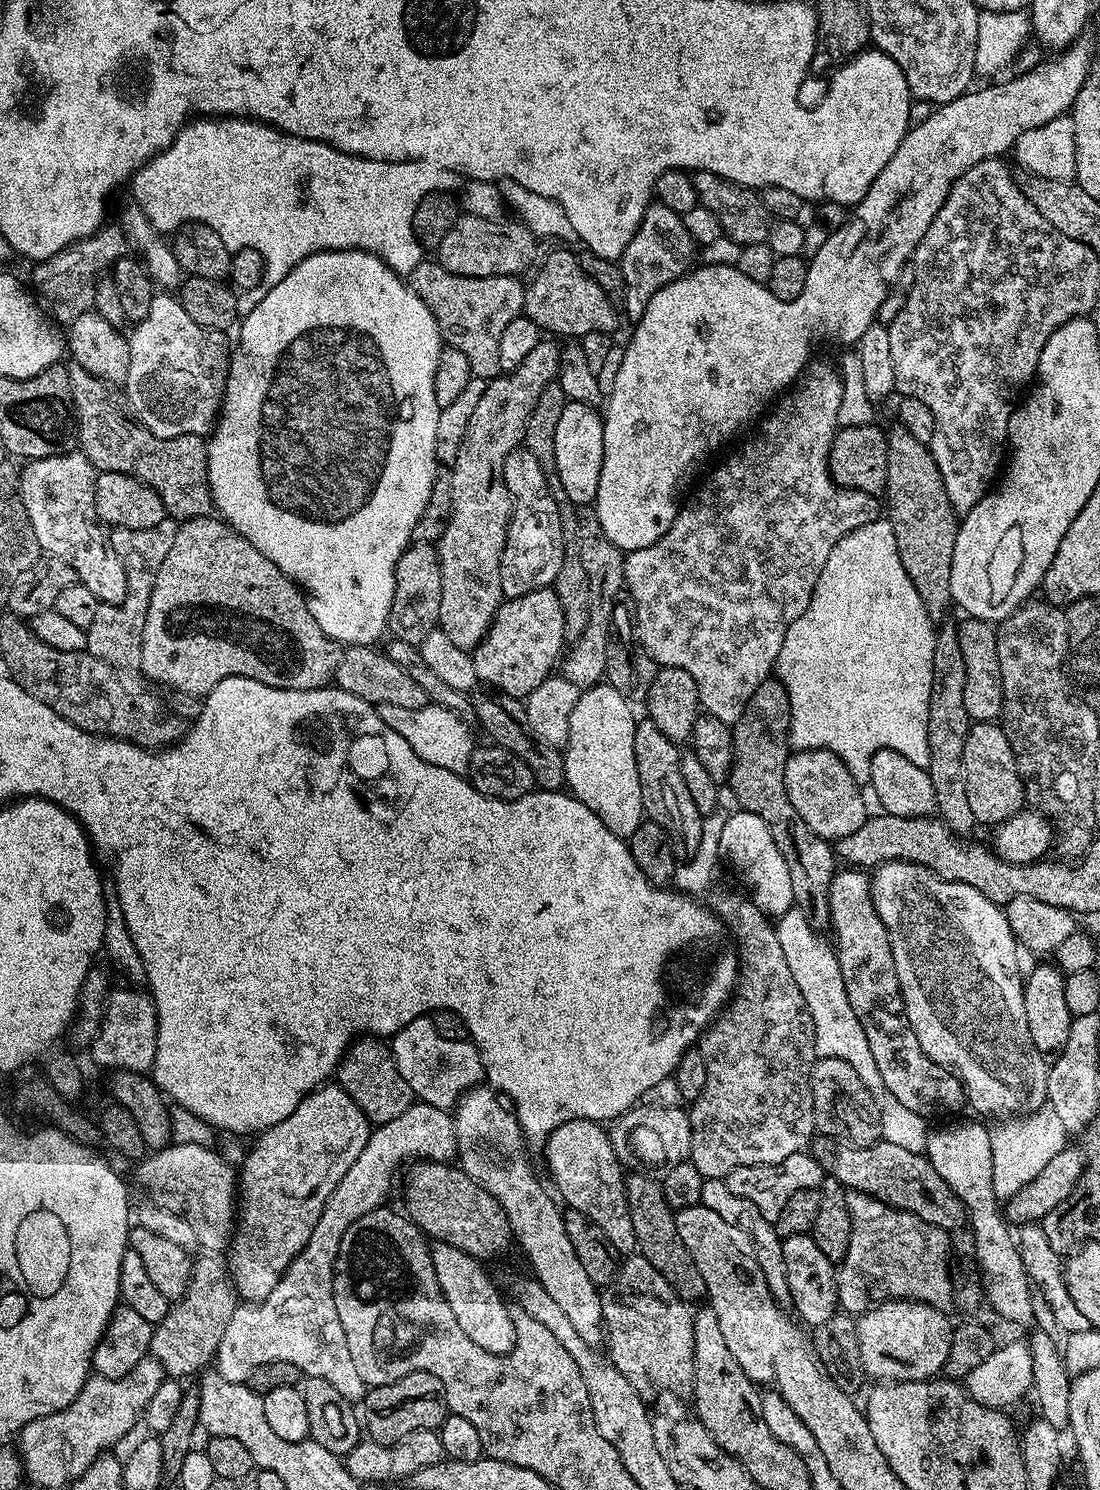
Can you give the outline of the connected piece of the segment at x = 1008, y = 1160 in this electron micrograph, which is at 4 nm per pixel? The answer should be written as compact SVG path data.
M1045 1102L1036 1112L1027 1113L1019 1118L1009 1119L1001 1128L991 1129L993 1144L993 1186L995 1194L1002 1200L1009 1200L1022 1186L1026 1186L1042 1170L1046 1162L1054 1158L1066 1146L1066 1133L1062 1121L1054 1111L1054 1106Z

